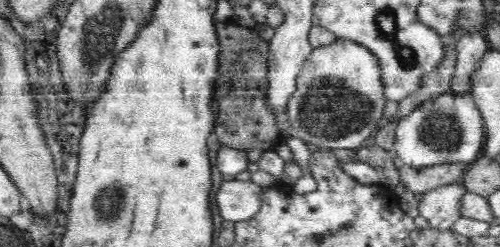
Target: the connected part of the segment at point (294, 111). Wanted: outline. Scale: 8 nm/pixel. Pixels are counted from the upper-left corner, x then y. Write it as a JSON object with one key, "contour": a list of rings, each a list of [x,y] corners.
{"contour":[[[336,37],[332,42],[314,47],[302,65],[296,92],[287,109],[288,122],[293,129],[292,137],[324,150],[361,148],[364,140],[378,132],[379,121],[384,117],[388,99],[382,80],[380,57],[361,42]]]}

